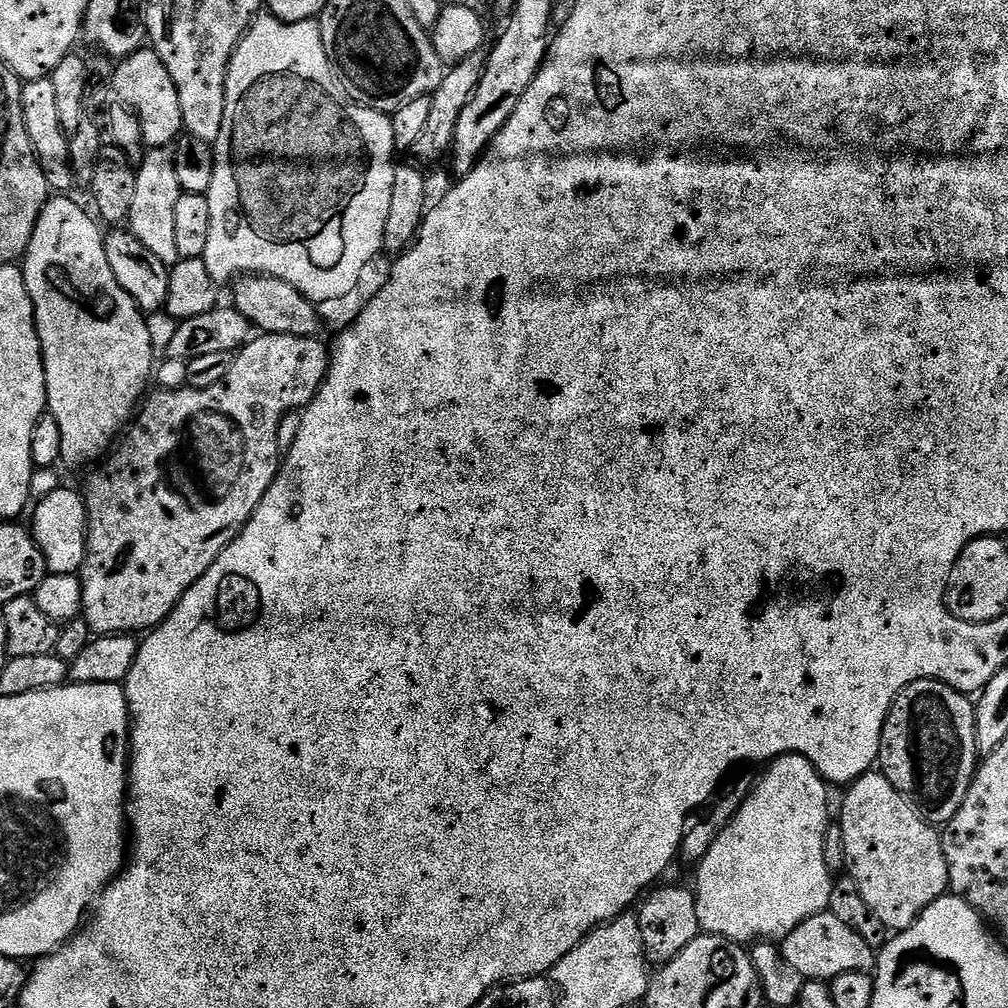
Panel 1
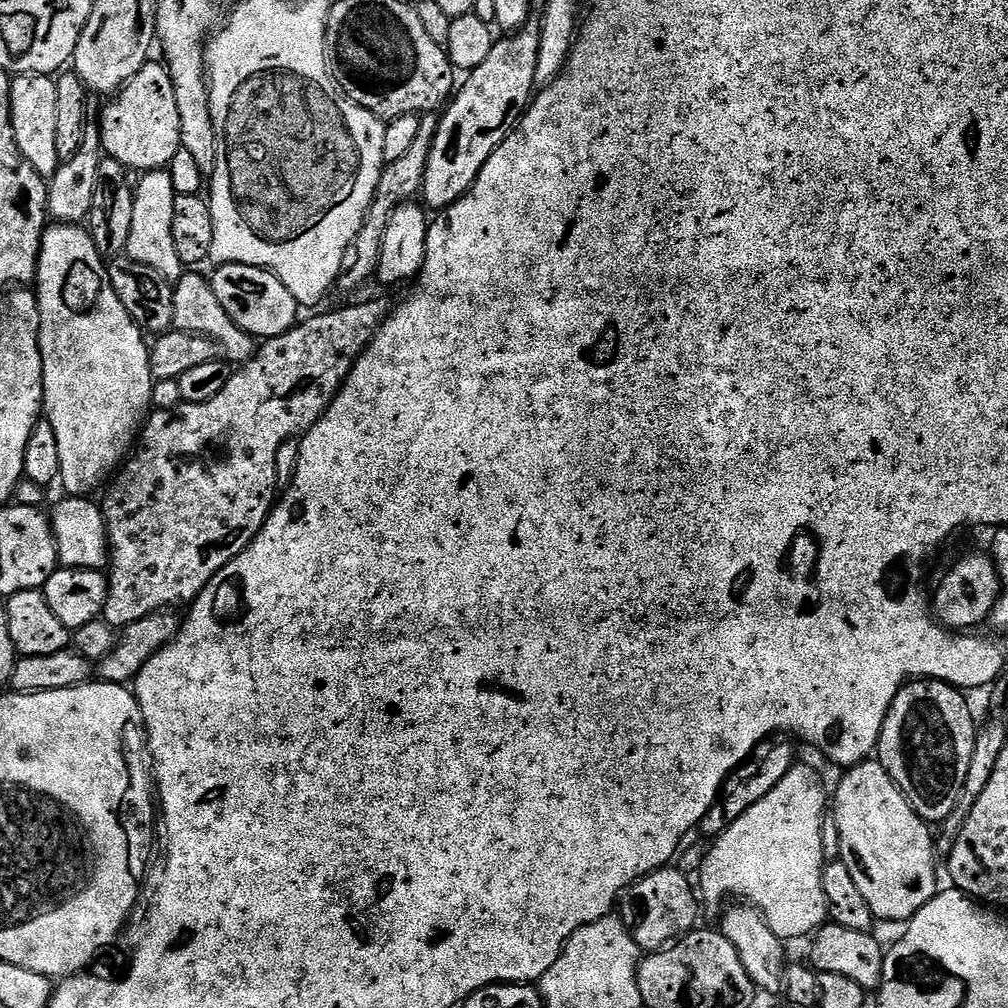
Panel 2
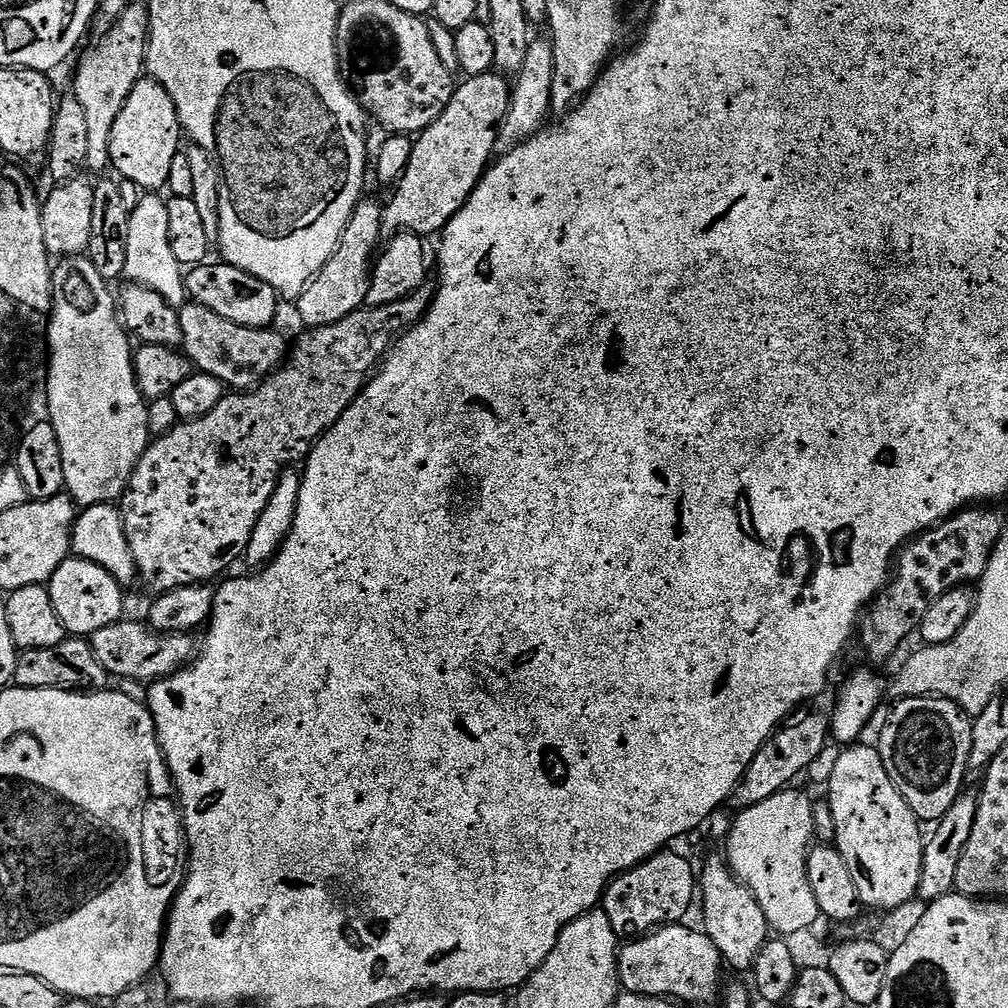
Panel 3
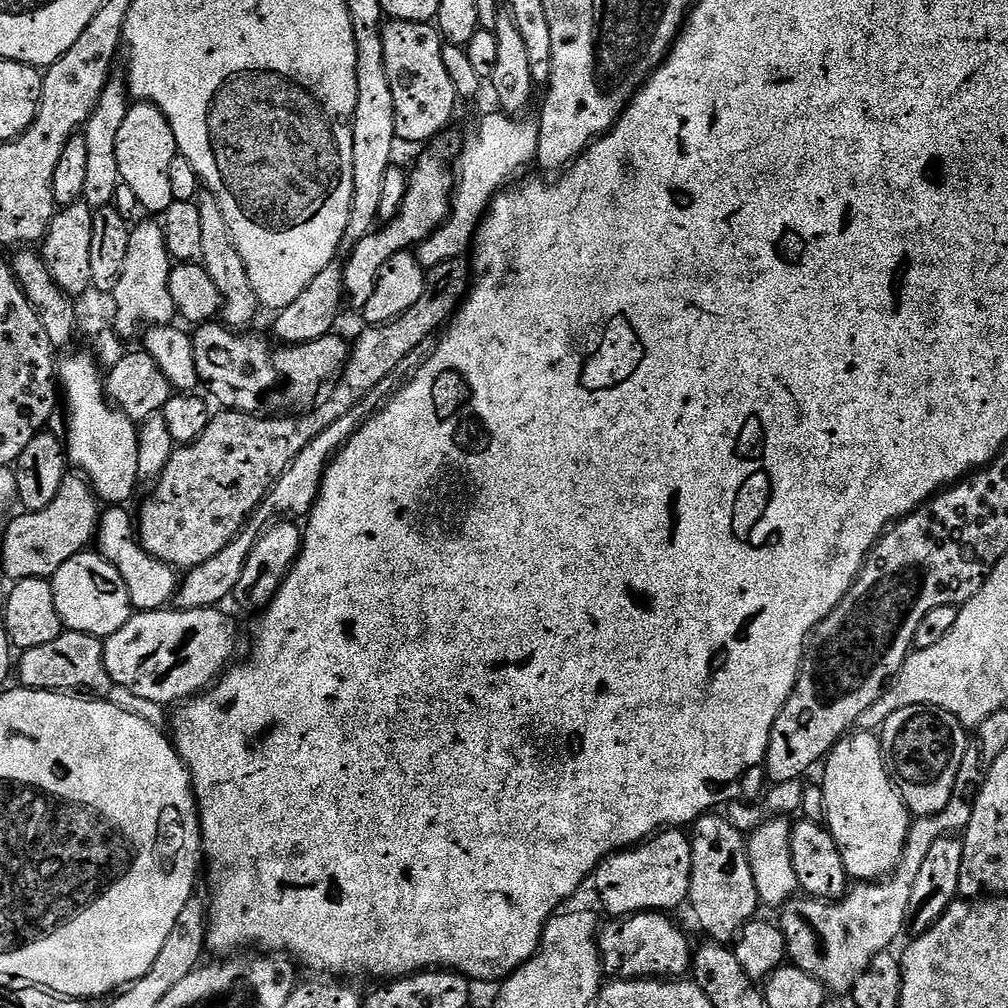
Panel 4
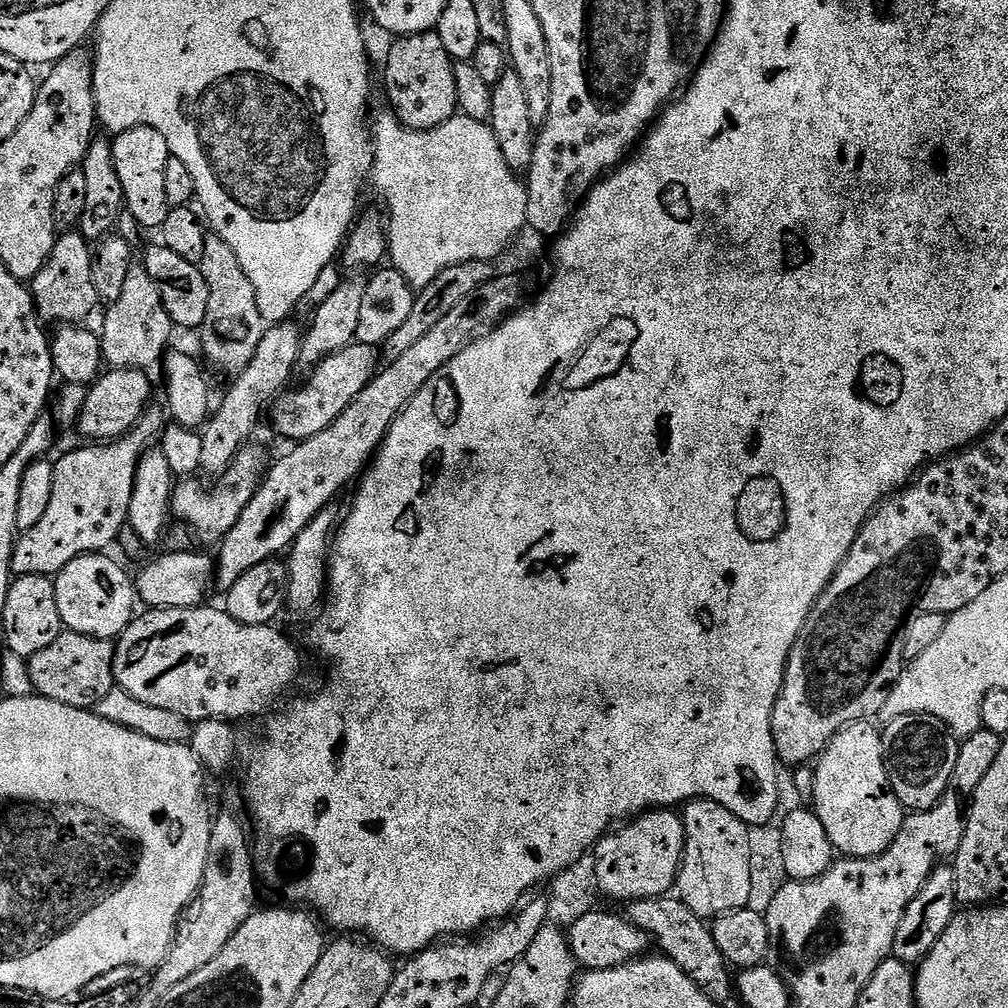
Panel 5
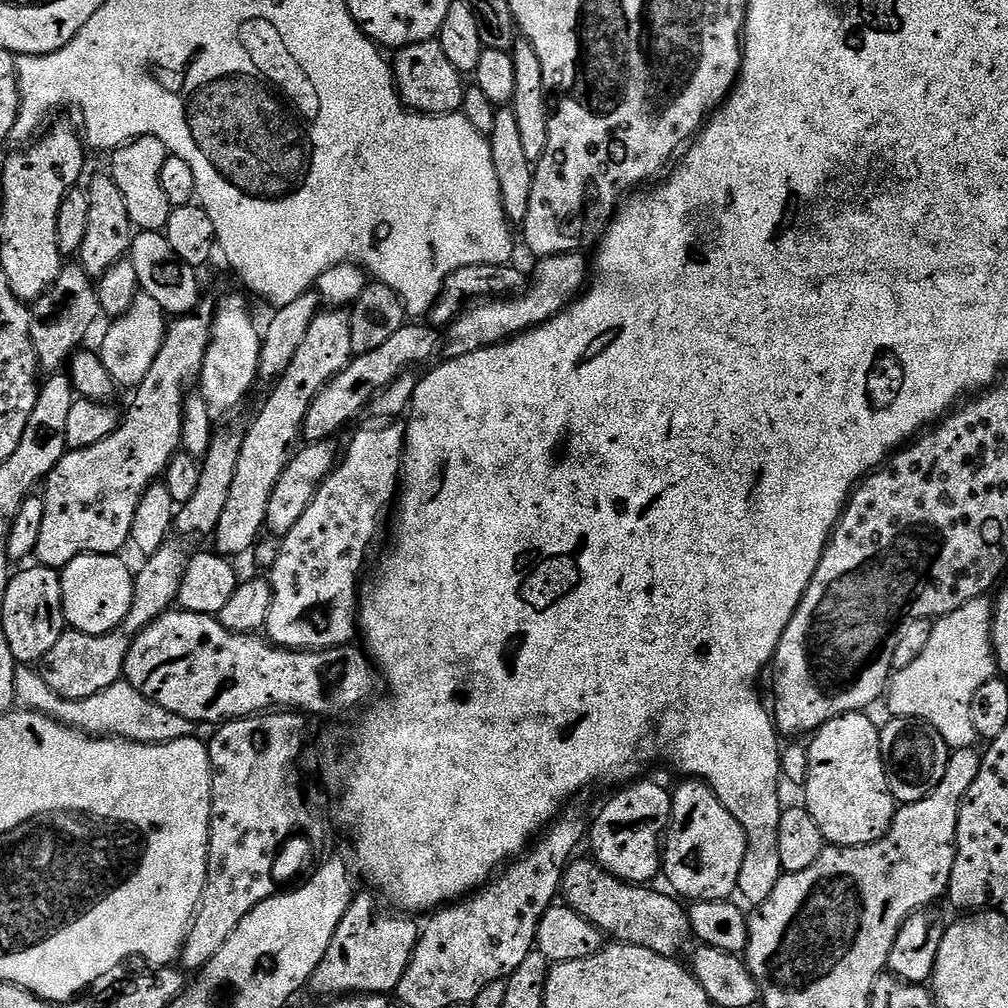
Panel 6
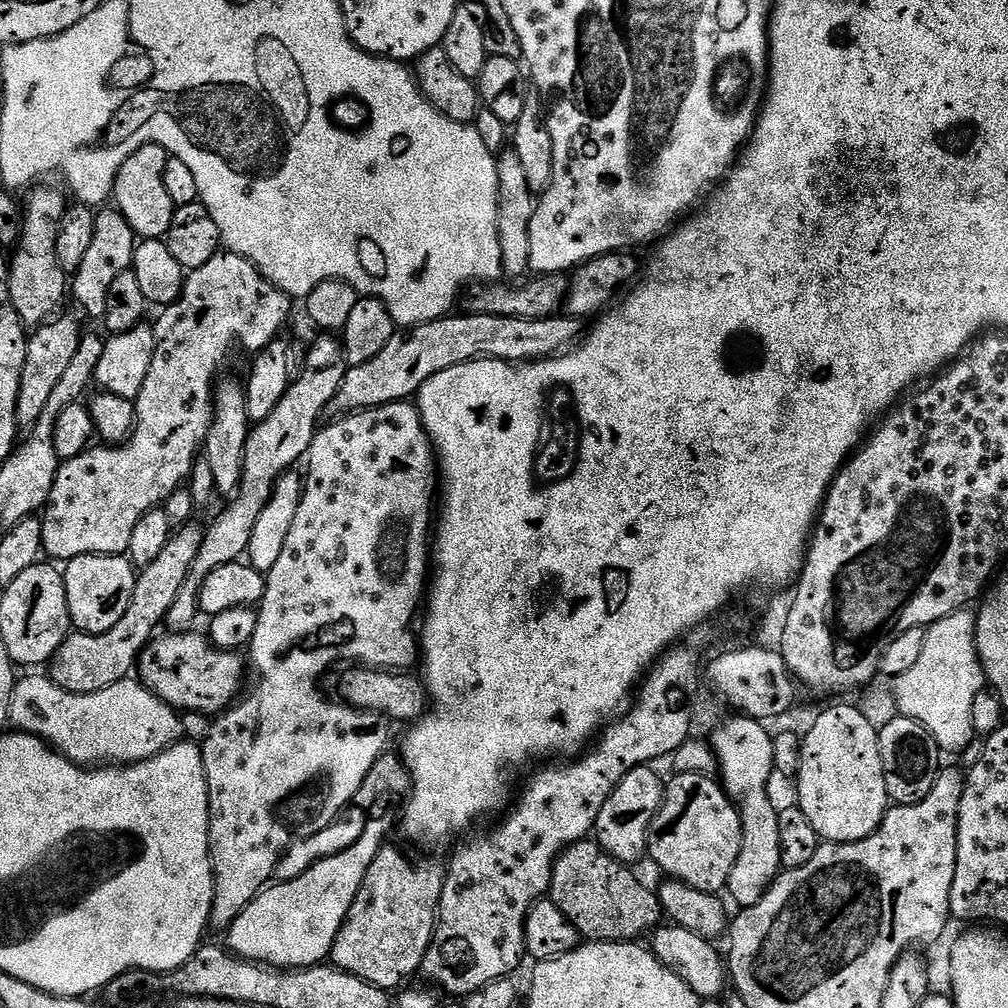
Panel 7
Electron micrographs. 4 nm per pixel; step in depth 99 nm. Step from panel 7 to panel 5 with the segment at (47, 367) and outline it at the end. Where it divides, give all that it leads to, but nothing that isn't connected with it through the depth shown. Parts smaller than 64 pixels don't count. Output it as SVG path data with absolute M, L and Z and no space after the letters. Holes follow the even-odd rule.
M78 230L57 235L56 245L46 262L46 266L32 281L30 291L36 302L36 311L41 321L52 326L80 324L98 305L96 287L94 286L94 270L92 261L94 248L90 241Z

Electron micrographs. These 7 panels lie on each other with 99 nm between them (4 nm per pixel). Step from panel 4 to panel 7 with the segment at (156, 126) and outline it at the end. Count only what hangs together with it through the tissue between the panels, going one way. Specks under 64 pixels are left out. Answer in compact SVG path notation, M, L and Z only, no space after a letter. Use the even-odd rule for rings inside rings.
M147 144L134 150L134 154L130 154L126 162L122 162L112 187L111 199L114 204L116 200L115 207L126 218L126 222L130 222L141 241L167 237L172 215L177 210L162 182L162 173L166 171L168 158L168 151L157 144Z

